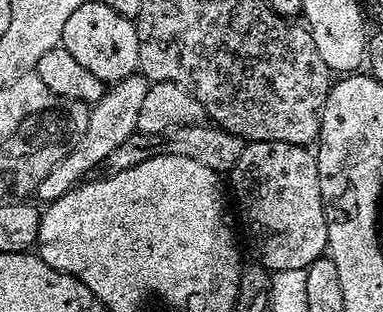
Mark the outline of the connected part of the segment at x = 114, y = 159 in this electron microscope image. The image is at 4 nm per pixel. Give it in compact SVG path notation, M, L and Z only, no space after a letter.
M208 121L194 125L178 125L174 129L166 129L160 135L158 133L149 135L137 133L126 137L126 141L122 141L122 145L118 145L118 149L114 149L114 153L110 153L106 167L109 172L115 173L138 165L155 155L177 155L178 157L190 157L194 161L202 161L202 165L206 165L206 169L214 169L218 173L228 173L238 161L245 145L244 139L228 132L226 128L213 125Z

